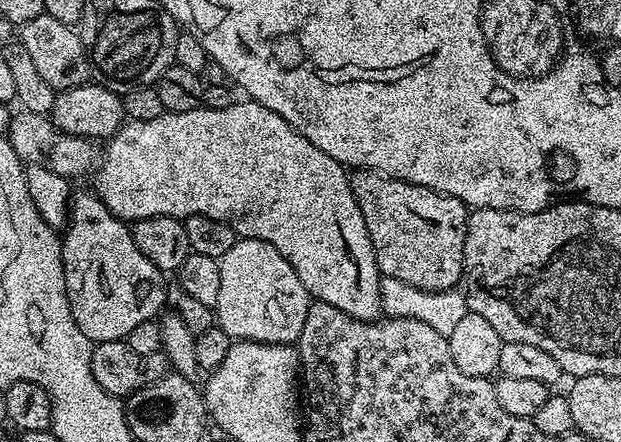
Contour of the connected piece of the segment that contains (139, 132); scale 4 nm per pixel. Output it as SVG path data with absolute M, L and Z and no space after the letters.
M254 101L232 102L229 109L209 109L201 106L192 111L177 113L168 111L161 117L153 117L153 121L137 121L136 119L124 122L118 133L106 140L103 151L103 160L99 163L99 172L95 175L94 194L119 219L134 221L148 219L149 217L173 217L174 219L187 219L190 215L213 217L213 221L225 221L235 230L236 236L245 239L265 241L293 265L295 274L299 279L299 287L306 291L312 300L333 305L333 309L341 309L341 313L349 313L355 319L375 321L380 318L383 311L383 302L379 292L379 266L373 253L373 245L369 241L369 229L365 229L365 217L361 217L361 209L351 192L351 181L348 172L342 163L333 161L329 153L321 153L317 145L313 145L305 137L301 137L277 113L265 109L260 103Z

